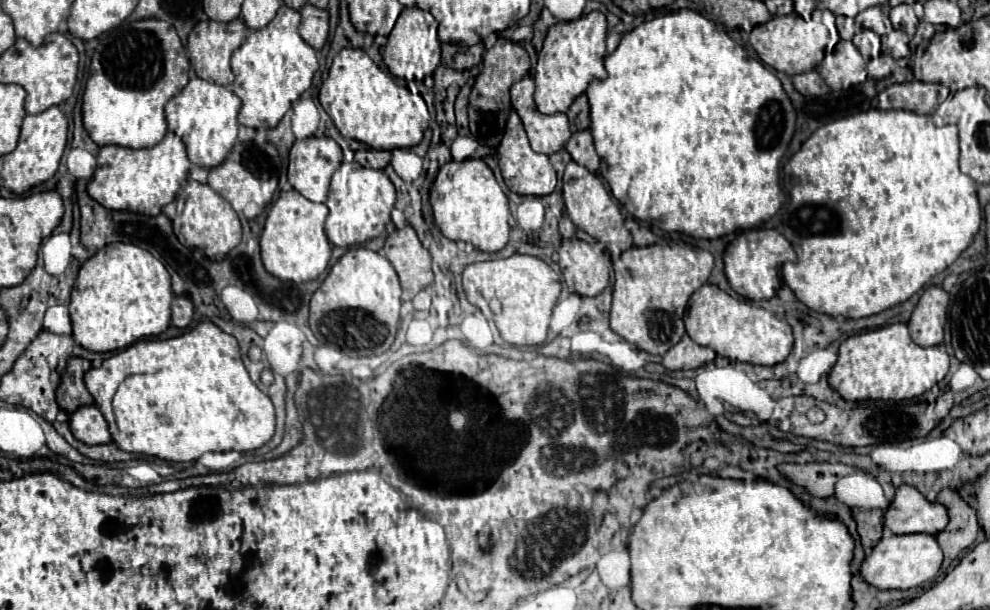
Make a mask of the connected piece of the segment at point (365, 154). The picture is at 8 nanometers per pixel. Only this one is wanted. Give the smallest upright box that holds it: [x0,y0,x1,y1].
[355,149,391,169]

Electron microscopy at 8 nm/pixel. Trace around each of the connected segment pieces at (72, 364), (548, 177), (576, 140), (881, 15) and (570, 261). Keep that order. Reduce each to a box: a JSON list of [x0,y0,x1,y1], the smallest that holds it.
[[57,357,93,413],[497,111,557,197],[565,129,599,173],[855,5,893,35],[559,239,609,297]]

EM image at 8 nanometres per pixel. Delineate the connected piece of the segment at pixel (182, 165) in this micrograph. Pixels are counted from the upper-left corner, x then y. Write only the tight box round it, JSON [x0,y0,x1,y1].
[87,131,189,217]

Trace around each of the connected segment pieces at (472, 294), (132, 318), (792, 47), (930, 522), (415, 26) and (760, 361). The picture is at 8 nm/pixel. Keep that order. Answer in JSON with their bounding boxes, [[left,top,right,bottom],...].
[[463,255,561,347],[71,243,171,353],[749,10,840,77],[885,485,949,535],[383,9,441,83],[683,283,793,365]]

